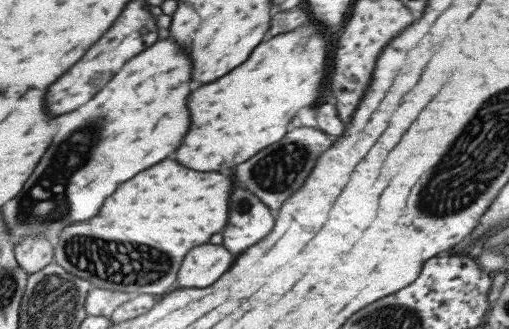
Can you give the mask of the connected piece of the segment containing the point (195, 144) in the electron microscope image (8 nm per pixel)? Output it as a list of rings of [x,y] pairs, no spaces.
[[[314,24],[260,42],[236,70],[196,88],[188,96],[190,128],[184,134],[184,142],[174,150],[174,160],[196,172],[216,172],[236,166],[260,148],[278,142],[294,112],[316,100],[324,66],[326,44]]]

